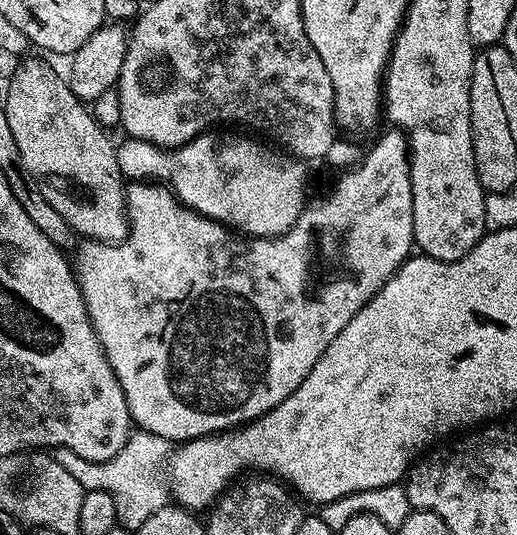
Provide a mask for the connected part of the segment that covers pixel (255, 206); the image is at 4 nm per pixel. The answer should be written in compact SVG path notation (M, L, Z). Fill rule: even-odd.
M216 133L199 135L196 139L171 149L156 147L141 139L125 138L124 144L116 147L118 169L128 181L159 181L166 185L168 190L175 195L176 200L184 206L197 211L200 215L205 215L207 219L212 219L216 223L223 223L225 227L241 236L274 239L292 230L306 206L304 186L308 183L308 175L304 172L305 164L283 150L265 145L259 138L247 139L244 136L247 134L244 133L236 133L240 135L212 134Z

